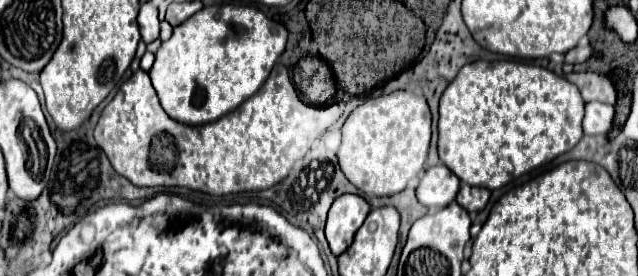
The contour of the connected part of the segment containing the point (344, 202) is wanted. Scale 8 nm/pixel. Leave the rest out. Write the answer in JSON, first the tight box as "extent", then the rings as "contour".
{"extent":[326,194,368,256],"contour":[[[342,194],[334,200],[326,222],[326,240],[334,256],[340,256],[354,242],[354,234],[366,220],[368,212],[368,202],[358,194]]]}

